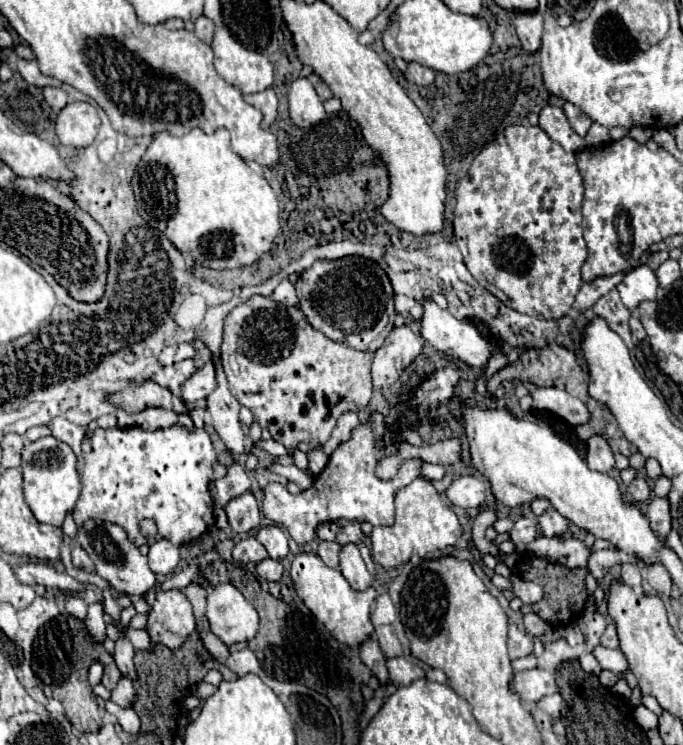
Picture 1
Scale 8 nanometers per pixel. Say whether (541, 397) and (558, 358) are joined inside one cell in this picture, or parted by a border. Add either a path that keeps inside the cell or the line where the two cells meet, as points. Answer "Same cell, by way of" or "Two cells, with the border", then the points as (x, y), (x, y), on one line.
Two cells, with the border (532, 388), (561, 387), (564, 390), (566, 390), (566, 392), (572, 394), (572, 396), (579, 398), (588, 407)

